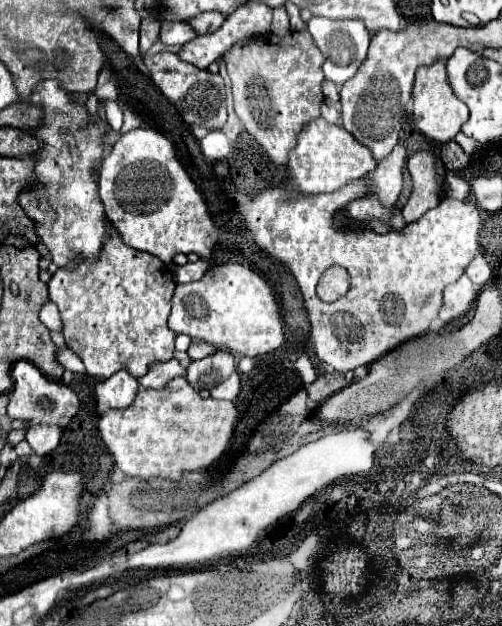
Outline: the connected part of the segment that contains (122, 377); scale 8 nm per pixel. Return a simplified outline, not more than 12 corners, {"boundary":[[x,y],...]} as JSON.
{"boundary":[[122,370],[96,386],[98,416],[134,402],[138,378]]}

